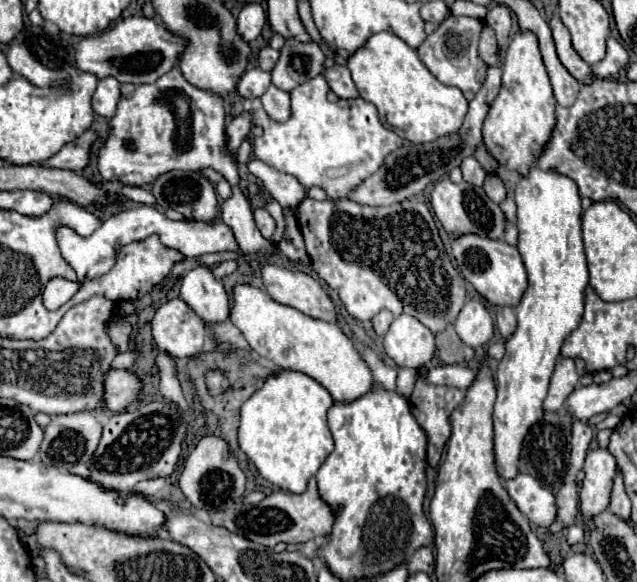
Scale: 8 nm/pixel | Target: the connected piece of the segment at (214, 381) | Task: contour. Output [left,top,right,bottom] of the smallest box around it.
[206,371,224,395]

